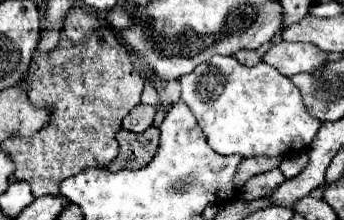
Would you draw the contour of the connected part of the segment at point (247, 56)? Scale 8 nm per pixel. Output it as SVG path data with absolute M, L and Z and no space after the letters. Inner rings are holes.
M237 51L235 57L237 57L239 63L243 63L247 67L253 67L253 65L257 65L261 61L261 55L257 51Z

